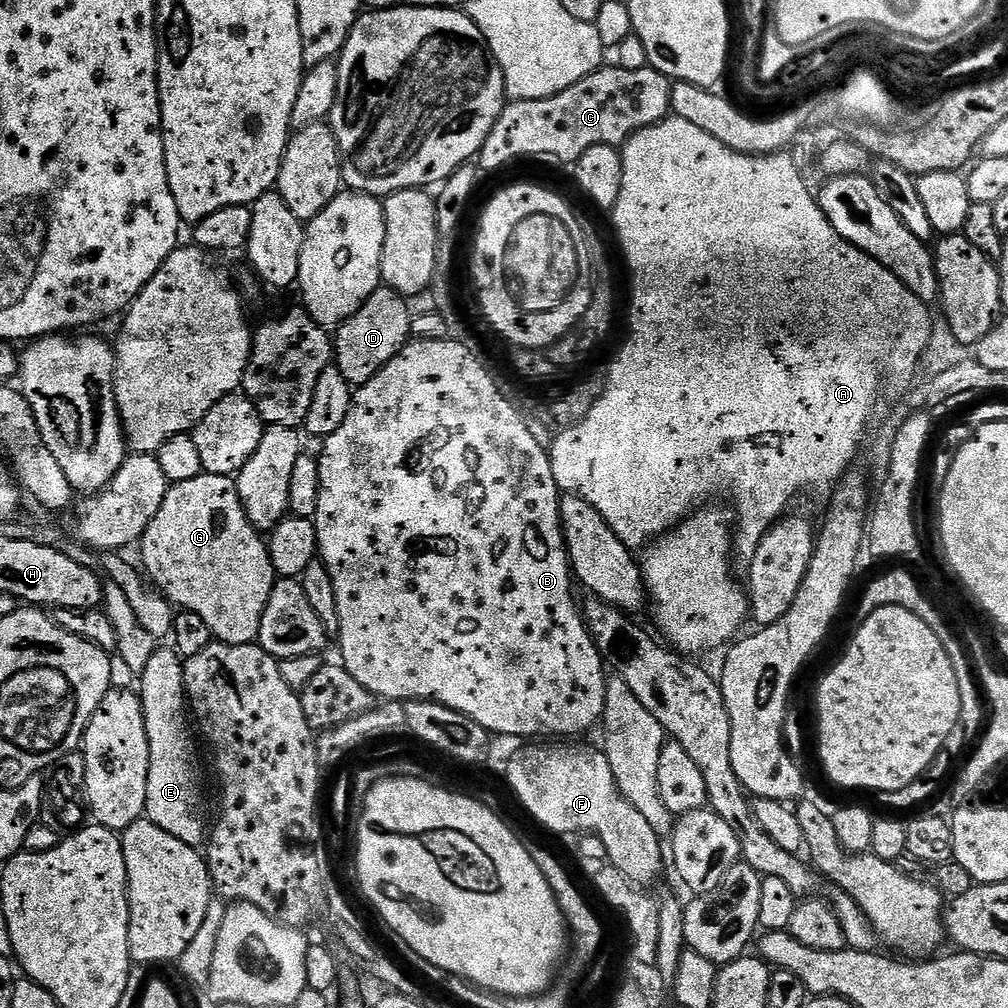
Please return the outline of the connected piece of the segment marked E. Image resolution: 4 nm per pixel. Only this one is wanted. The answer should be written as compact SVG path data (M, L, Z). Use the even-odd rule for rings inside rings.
M171 647L157 650L144 673L138 676L140 688L138 695L142 702L144 721L146 722L146 738L150 746L150 770L146 778L146 819L154 822L166 834L174 834L178 842L186 842L189 846L199 849L206 840L206 824L204 828L204 808L200 799L204 796L204 772L200 769L200 756L196 753L196 740L188 729L190 724L190 708L186 703L184 691L184 665L181 657Z

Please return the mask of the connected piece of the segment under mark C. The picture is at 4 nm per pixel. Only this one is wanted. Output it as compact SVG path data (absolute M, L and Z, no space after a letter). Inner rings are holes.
M651 66L608 67L589 72L586 78L553 96L505 103L498 122L494 122L494 130L480 145L479 167L496 172L523 156L553 156L572 166L590 146L622 146L638 130L659 124L669 115L673 81L667 76Z

